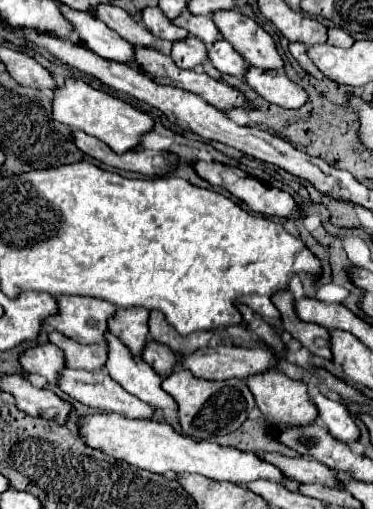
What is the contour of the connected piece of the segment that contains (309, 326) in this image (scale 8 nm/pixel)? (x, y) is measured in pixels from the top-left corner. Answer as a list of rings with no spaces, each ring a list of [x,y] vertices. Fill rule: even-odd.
[[[282,291],[278,295],[274,295],[274,305],[278,307],[280,315],[282,315],[282,325],[284,329],[298,339],[310,353],[324,357],[324,359],[332,359],[332,349],[330,349],[330,331],[322,325],[316,323],[306,323],[296,315],[294,309],[294,295],[290,291]]]

